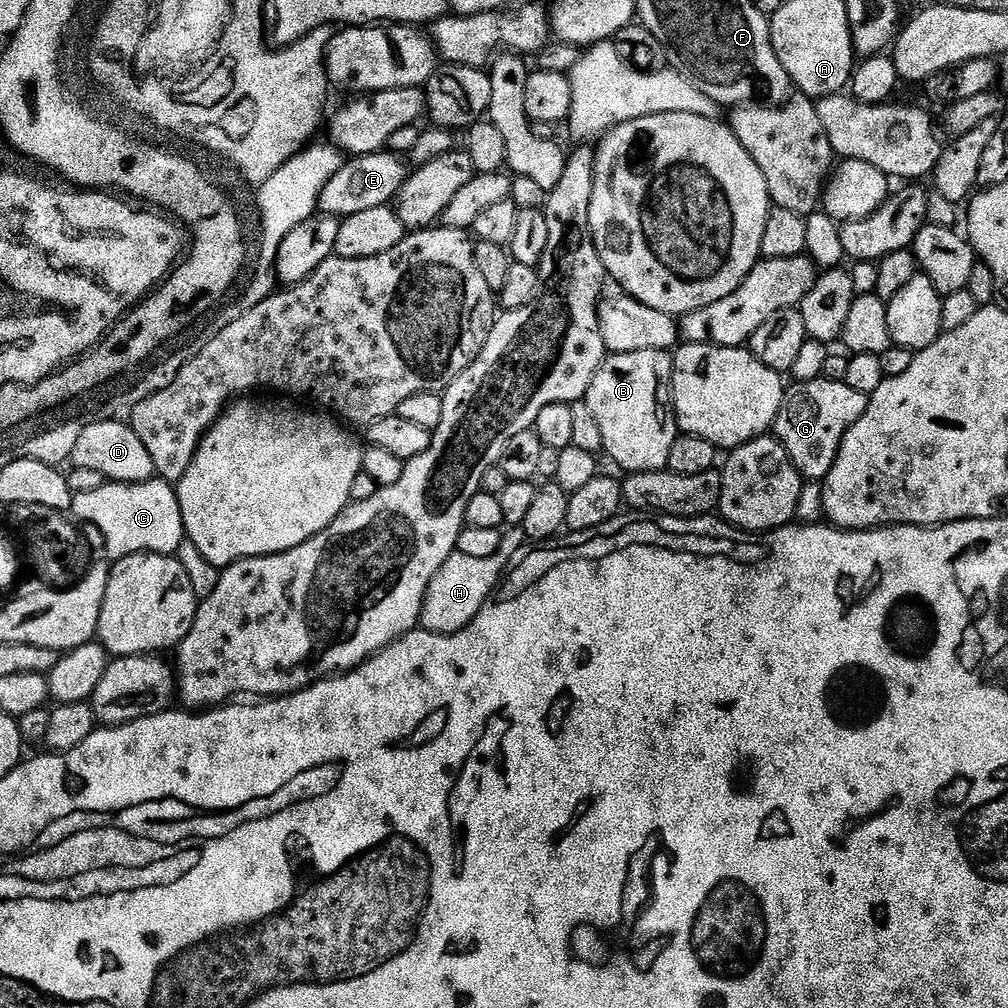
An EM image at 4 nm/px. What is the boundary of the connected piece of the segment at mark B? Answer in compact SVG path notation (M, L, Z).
M634 350L609 355L588 387L586 397L591 412L602 430L604 452L625 473L663 472L668 467L670 446L678 435L672 407L672 356L665 350Z

